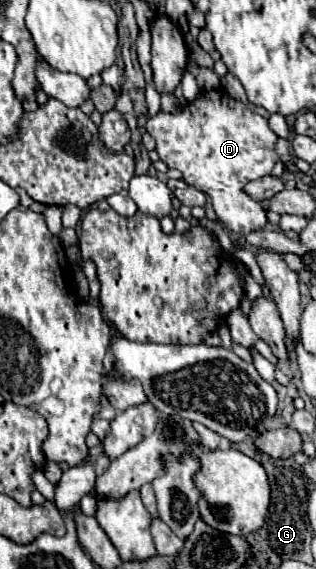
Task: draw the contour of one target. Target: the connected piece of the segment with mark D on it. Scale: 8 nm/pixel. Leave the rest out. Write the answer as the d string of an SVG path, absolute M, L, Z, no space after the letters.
M214 89L202 91L176 113L158 113L150 117L146 131L154 137L160 159L170 169L182 171L188 185L210 197L218 219L232 233L248 235L266 225L266 209L244 191L244 185L252 179L270 175L278 161L274 151L278 135L270 129L268 119L230 97L224 89Z

